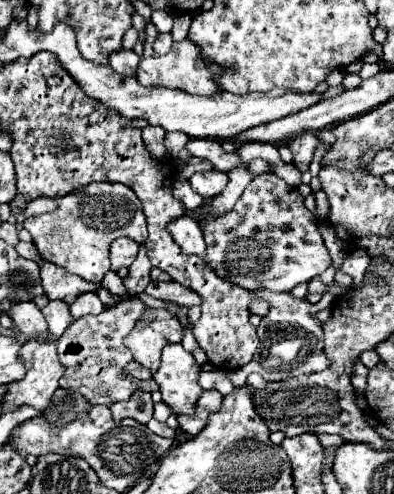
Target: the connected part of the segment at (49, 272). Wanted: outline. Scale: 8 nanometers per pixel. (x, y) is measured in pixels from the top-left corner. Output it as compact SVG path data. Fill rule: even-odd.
M40 261L38 265L40 265L42 285L44 285L48 301L58 299L58 301L64 301L70 305L78 295L98 289L96 283L88 283L82 277L76 277L76 275L68 273L66 269L52 265L48 261Z

